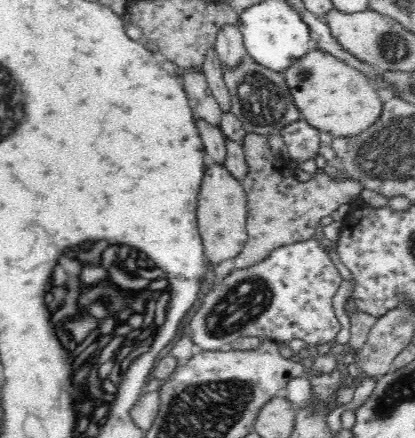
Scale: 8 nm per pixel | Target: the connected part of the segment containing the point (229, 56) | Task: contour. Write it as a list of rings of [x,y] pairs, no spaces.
[[[222,24],[215,36],[214,47],[218,53],[221,65],[236,66],[239,60],[247,54],[243,35],[234,24]]]

